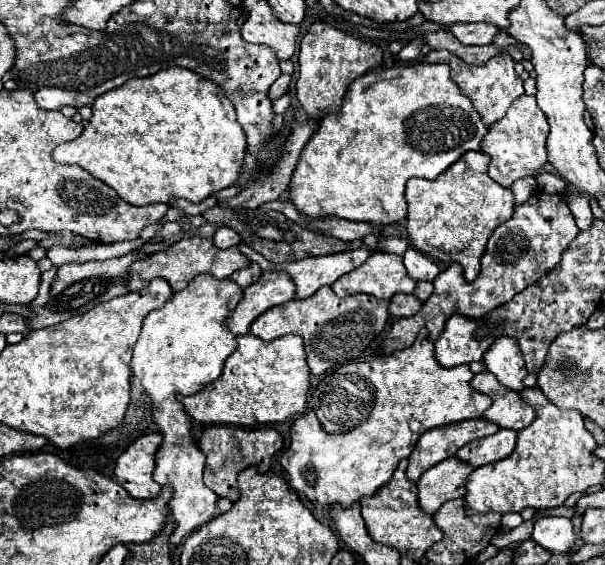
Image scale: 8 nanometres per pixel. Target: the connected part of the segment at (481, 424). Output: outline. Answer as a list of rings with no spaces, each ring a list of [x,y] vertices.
[[[483,418],[465,420],[457,424],[449,424],[443,428],[431,428],[423,436],[419,436],[417,446],[409,456],[407,478],[417,482],[425,470],[439,464],[445,458],[451,458],[461,446],[469,444],[471,440],[495,434],[499,428]]]

